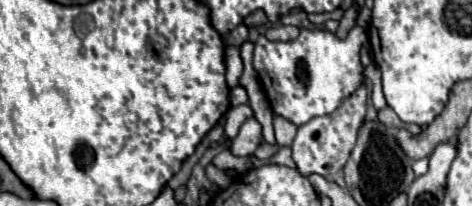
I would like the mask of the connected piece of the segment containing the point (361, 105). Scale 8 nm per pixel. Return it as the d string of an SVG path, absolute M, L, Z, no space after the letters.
M362 84L354 90L352 96L344 98L332 114L312 118L308 124L298 128L296 140L292 142L292 158L294 158L300 174L308 176L308 174L316 172L320 176L330 176L344 168L344 164L352 152L352 146L356 144L358 130L364 124L366 102L368 102L368 88L366 88L366 84Z

